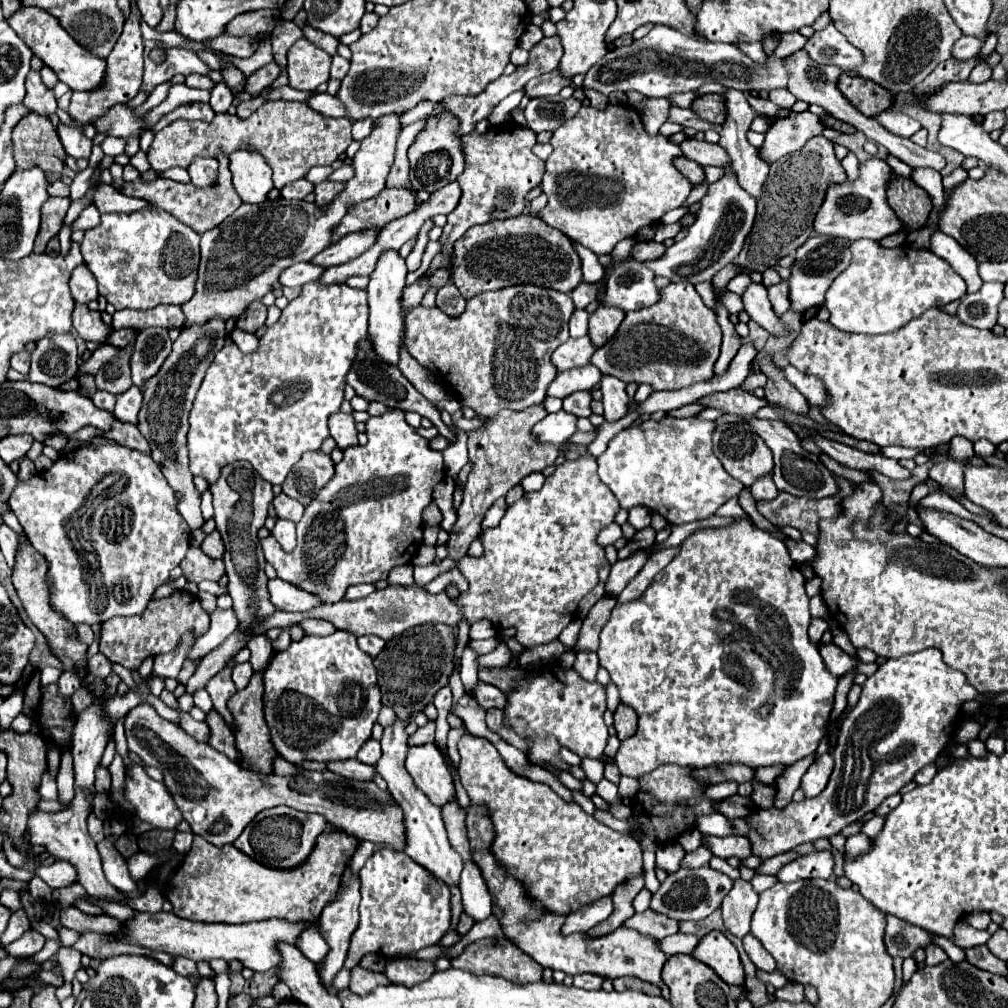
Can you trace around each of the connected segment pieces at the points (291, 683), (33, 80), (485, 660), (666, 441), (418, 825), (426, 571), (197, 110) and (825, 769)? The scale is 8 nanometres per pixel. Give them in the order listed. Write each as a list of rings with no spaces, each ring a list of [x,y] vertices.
[[[336,630],[332,636],[326,638],[304,636],[300,642],[292,642],[286,650],[274,652],[262,680],[266,722],[272,726],[272,730],[276,730],[276,736],[272,736],[272,744],[278,754],[292,764],[298,764],[302,760],[330,762],[356,758],[362,744],[370,738],[372,726],[376,724],[378,712],[382,708],[372,658],[358,648],[354,634],[342,630]]]
[[[28,72],[26,76],[26,106],[34,110],[40,116],[48,116],[50,112],[56,112],[58,104],[54,98],[54,92],[50,92],[44,82],[40,80],[40,72]]]
[[[498,644],[498,648],[486,656],[480,656],[478,658],[478,664],[482,666],[494,666],[494,668],[500,668],[500,666],[508,666],[512,660],[512,652],[508,650],[506,644]]]
[[[698,416],[646,420],[618,432],[606,452],[598,456],[598,476],[618,498],[620,508],[646,506],[658,512],[670,526],[696,522],[712,516],[724,502],[736,498],[744,488],[730,478],[712,452],[712,432],[716,424]]]
[[[396,720],[390,728],[384,730],[382,738],[382,758],[376,764],[378,774],[386,780],[390,794],[394,800],[402,806],[404,810],[404,824],[406,824],[406,854],[418,862],[422,868],[426,868],[434,878],[442,880],[448,886],[458,886],[460,884],[460,872],[464,868],[464,862],[458,852],[448,842],[446,828],[442,822],[442,810],[430,804],[430,800],[424,796],[424,792],[412,782],[412,776],[406,772],[404,760],[408,752],[408,734],[404,732],[406,722]]]
[[[444,558],[439,564],[432,563],[427,566],[416,566],[414,568],[414,584],[426,586],[441,573],[447,572],[450,568],[458,568],[458,560]]]
[[[204,102],[186,104],[186,106],[178,108],[178,110],[174,110],[174,112],[168,112],[151,131],[156,134],[174,120],[204,120],[204,122],[210,122],[212,118],[214,118],[214,112],[212,112],[212,108],[208,104],[204,104]]]
[[[822,754],[816,758],[816,762],[808,768],[808,772],[802,776],[802,790],[806,794],[806,798],[814,798],[818,796],[826,784],[828,784],[828,778],[832,774],[832,768],[834,768],[834,760],[830,754]]]

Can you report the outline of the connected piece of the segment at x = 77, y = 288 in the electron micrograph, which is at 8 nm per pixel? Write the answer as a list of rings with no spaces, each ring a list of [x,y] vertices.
[[[86,264],[74,268],[74,272],[70,276],[70,292],[78,304],[88,304],[90,300],[98,298],[98,288],[96,288],[94,276],[86,268]]]

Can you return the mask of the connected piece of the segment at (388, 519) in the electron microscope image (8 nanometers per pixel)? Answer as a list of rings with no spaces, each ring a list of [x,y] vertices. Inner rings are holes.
[[[392,408],[390,412],[370,418],[366,422],[366,446],[354,446],[344,450],[344,458],[336,464],[334,478],[320,490],[301,520],[296,524],[297,547],[292,552],[284,552],[282,546],[272,538],[262,540],[264,558],[274,566],[280,580],[296,584],[304,592],[312,592],[324,604],[334,604],[344,598],[346,588],[362,582],[386,580],[394,566],[408,564],[422,544],[422,510],[432,502],[434,486],[444,478],[442,452],[428,446],[428,440],[418,436],[410,424],[404,420],[404,412]],[[312,525],[312,550],[304,550],[305,536]]]

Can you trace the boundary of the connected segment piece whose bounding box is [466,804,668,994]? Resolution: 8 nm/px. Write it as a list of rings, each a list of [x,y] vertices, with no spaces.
[[[470,804],[466,808],[466,830],[468,830],[472,862],[480,868],[488,892],[492,896],[492,914],[498,918],[504,936],[510,938],[514,946],[520,946],[540,966],[550,970],[562,970],[570,976],[596,974],[608,980],[614,980],[618,976],[636,976],[640,980],[658,984],[664,990],[664,994],[668,992],[668,988],[660,978],[668,956],[658,948],[656,938],[630,930],[626,926],[620,926],[614,932],[598,938],[592,938],[582,932],[562,936],[560,928],[566,916],[546,916],[546,912],[542,912],[542,908],[538,908],[534,900],[526,900],[522,884],[518,884],[518,880],[510,880],[510,876],[506,876],[506,872],[502,872],[502,868],[494,864],[494,856],[490,856],[490,844],[494,842],[494,826],[490,824],[490,812],[486,806]]]

